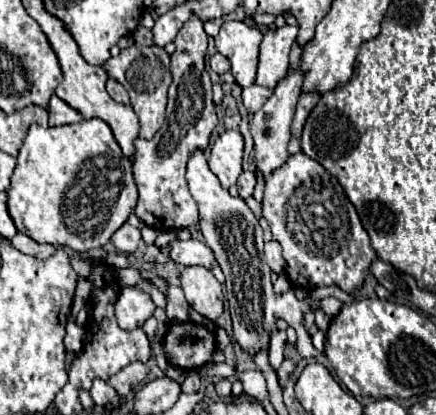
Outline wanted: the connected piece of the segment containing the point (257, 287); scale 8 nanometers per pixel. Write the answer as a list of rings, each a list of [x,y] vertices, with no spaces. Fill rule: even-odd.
[[[194,152],[194,156],[190,158],[186,180],[190,186],[190,194],[194,196],[200,208],[200,230],[204,234],[204,242],[212,248],[214,258],[226,276],[226,298],[228,298],[236,344],[248,356],[254,356],[260,350],[266,350],[270,346],[270,336],[274,336],[276,332],[276,320],[282,318],[297,332],[298,354],[306,360],[318,358],[322,352],[314,348],[312,336],[304,330],[302,324],[296,324],[296,322],[301,322],[304,314],[313,309],[324,310],[328,316],[336,316],[338,308],[342,308],[342,302],[336,298],[316,301],[310,295],[298,300],[292,290],[284,294],[276,294],[270,280],[272,270],[262,258],[262,246],[264,246],[262,228],[256,216],[252,214],[252,210],[246,206],[246,202],[240,196],[230,196],[230,192],[220,186],[218,178],[208,168],[206,156],[202,152]]]

